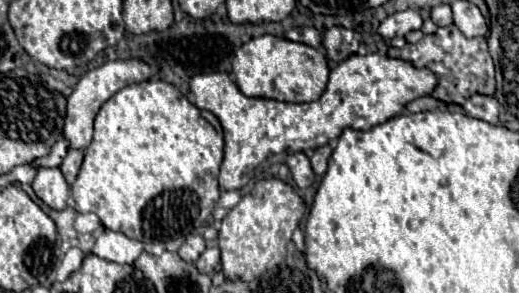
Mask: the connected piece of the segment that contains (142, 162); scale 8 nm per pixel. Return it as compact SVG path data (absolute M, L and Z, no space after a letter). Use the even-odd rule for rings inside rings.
M145 80L129 84L113 94L95 118L95 134L85 150L83 166L71 194L77 212L93 212L105 228L123 232L143 244L183 240L203 220L207 220L219 202L219 166L223 160L223 128L219 120L193 106L173 84L163 80Z

